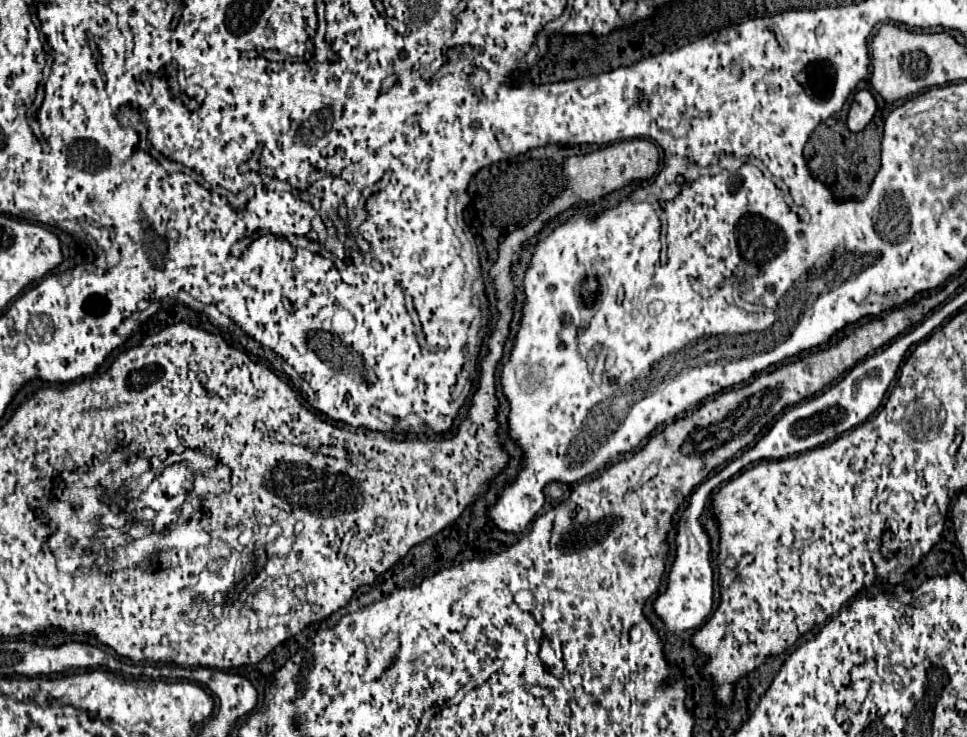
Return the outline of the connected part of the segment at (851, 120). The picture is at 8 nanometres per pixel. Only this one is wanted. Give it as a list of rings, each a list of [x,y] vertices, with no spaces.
[[[858,90],[852,98],[852,106],[846,118],[846,124],[852,132],[860,132],[864,130],[864,126],[872,120],[876,112],[876,102],[872,98],[872,94],[868,90]]]

